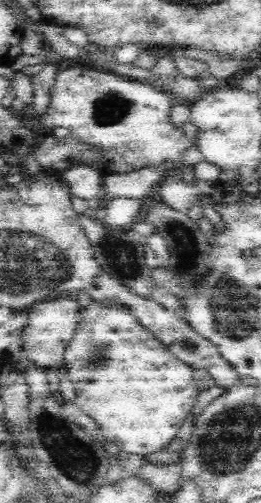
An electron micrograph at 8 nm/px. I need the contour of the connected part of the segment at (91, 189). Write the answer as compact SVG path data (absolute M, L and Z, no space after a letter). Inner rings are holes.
M72 166L63 173L68 190L82 200L95 200L104 192L103 177L93 166Z

